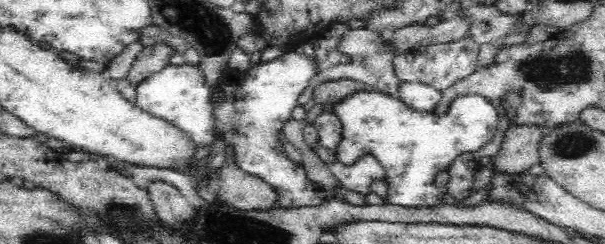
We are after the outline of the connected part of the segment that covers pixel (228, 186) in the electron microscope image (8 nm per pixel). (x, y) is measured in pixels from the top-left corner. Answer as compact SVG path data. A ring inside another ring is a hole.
M231 155L218 172L218 197L238 209L271 209L278 202L278 191L268 182L238 170Z

